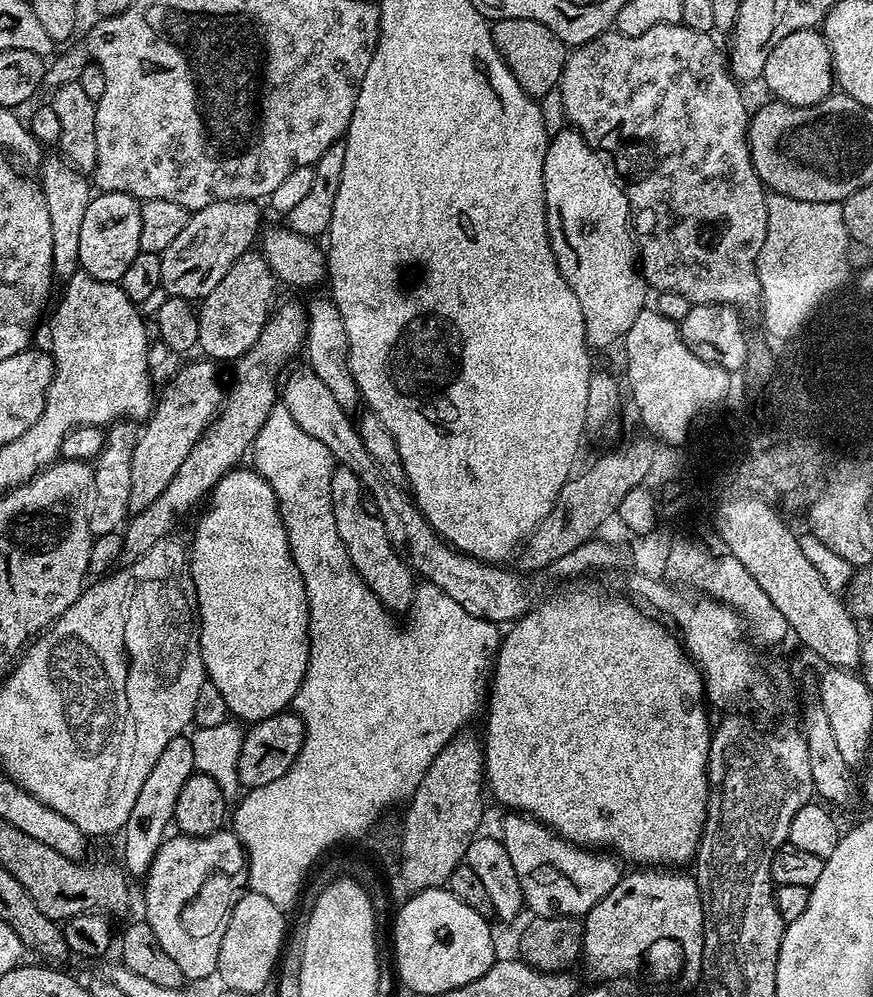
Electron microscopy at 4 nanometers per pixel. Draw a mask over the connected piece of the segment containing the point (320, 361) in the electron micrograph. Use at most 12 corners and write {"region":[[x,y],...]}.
{"region":[[327,295],[307,301],[302,356],[346,413],[361,407],[346,326]]}

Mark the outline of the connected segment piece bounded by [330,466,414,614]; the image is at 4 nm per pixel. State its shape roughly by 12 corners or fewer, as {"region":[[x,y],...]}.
{"region":[[333,467],[338,538],[389,612],[412,607],[414,573],[390,546],[354,470]]}

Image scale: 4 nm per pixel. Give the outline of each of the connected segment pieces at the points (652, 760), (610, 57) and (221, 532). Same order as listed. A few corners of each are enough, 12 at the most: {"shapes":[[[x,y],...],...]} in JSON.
{"shapes":[[[576,588],[494,657],[491,797],[684,866],[708,817],[704,677]],[[711,31],[567,53],[653,289],[761,299],[768,196]],[[212,488],[190,563],[207,679],[285,711],[308,599],[274,490]]]}

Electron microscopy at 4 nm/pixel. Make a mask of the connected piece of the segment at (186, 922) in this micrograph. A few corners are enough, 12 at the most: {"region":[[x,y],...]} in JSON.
{"region":[[231,830],[169,835],[143,919],[185,981],[217,975],[246,891]]}

